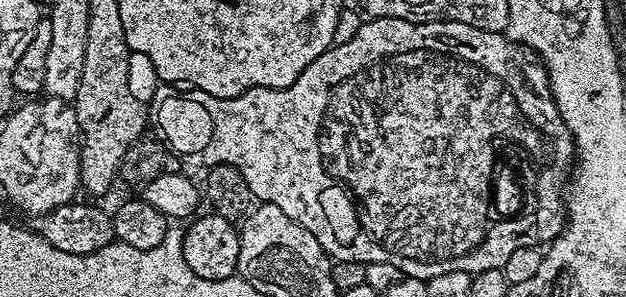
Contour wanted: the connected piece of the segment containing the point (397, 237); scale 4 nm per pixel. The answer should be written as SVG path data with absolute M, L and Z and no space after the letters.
M405 18L368 19L349 42L332 44L287 88L250 88L237 98L217 98L198 90L171 90L167 97L153 108L153 128L158 139L172 153L188 164L203 164L204 169L227 164L241 170L241 178L249 182L249 190L256 201L277 206L289 214L293 222L305 226L327 251L332 261L389 262L397 266L403 276L418 280L432 280L449 270L469 273L503 269L515 250L550 245L567 223L565 185L569 169L576 159L575 141L565 126L551 93L551 79L538 56L529 48L515 43L502 32L477 30L465 22L426 20L417 22Z

